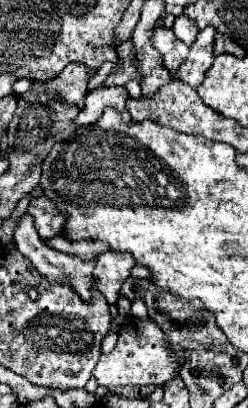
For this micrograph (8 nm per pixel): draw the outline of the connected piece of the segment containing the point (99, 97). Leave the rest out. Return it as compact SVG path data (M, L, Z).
M98 87L86 97L86 107L84 111L78 113L74 123L92 125L98 121L98 117L106 107L112 107L118 111L126 109L126 99L128 99L128 91L124 87Z

